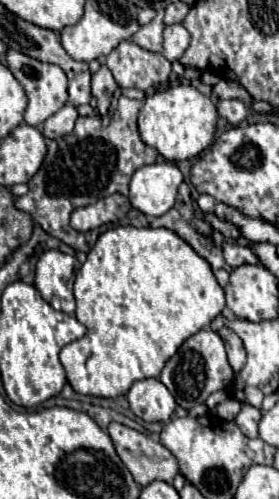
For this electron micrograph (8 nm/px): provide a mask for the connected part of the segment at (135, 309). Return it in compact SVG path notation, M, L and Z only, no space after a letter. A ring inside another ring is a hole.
M132 225L110 229L98 237L86 263L76 273L74 297L76 319L88 333L60 351L60 363L76 393L106 399L126 395L134 381L158 377L164 363L178 351L178 347L190 335L210 325L224 309L224 291L216 283L210 265L198 257L186 241L170 229Z

